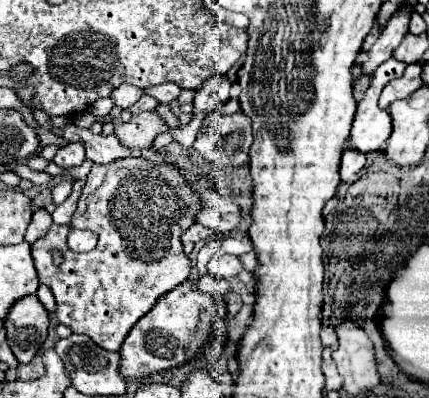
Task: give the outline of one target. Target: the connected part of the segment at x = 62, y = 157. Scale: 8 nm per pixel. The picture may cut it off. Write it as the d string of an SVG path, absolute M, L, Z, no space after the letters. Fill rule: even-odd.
M69 143L65 147L61 147L53 159L53 163L57 163L59 167L73 167L73 165L81 165L85 161L85 147L83 143Z

